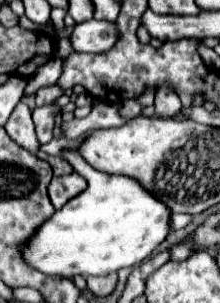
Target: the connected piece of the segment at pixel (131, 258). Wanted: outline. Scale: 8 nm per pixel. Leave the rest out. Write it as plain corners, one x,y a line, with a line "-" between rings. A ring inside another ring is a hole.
70,149
64,151
64,159
74,171
90,173
88,187
56,211
38,233
30,237
24,249
26,261
46,275
90,277
110,275
122,267
134,267
148,259
170,233
170,209
150,191
142,189
140,181
134,181
132,177
96,171
80,153

